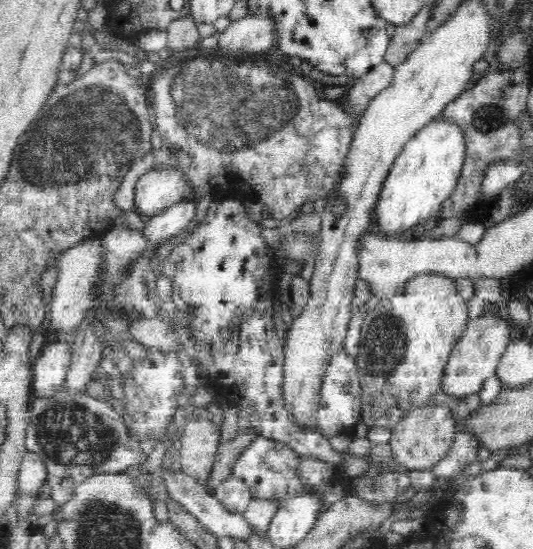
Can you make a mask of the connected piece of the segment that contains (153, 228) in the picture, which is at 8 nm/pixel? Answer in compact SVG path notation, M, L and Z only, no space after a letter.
M192 190L192 193L184 197L184 200L173 203L158 215L151 216L147 220L149 224L144 227L145 233L147 233L153 247L178 234L194 219L198 204L196 197L198 197L197 193Z

